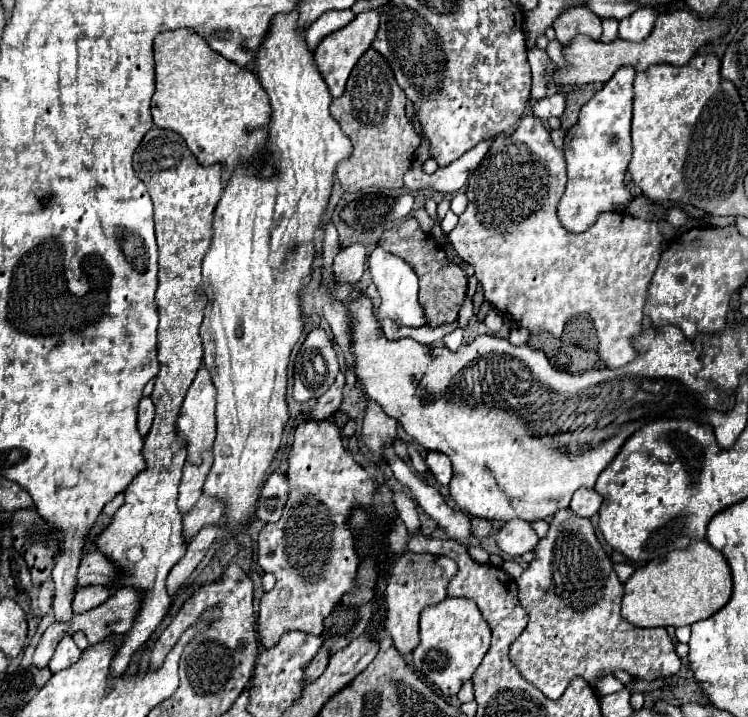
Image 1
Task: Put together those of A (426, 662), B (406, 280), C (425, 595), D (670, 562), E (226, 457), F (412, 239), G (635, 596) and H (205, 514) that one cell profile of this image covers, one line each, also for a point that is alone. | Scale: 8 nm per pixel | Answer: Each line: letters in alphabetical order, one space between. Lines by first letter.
A
B
C
D G
E
F
H

